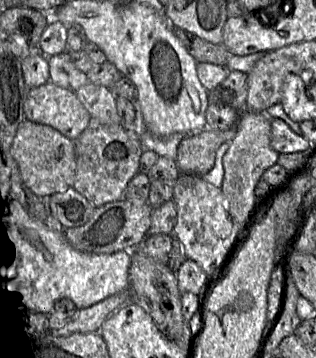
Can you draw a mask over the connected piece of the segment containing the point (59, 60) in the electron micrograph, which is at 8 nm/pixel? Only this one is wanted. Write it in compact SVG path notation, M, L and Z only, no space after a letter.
M68 52L48 57L49 82L64 89L76 92L88 81L87 75L73 64Z

